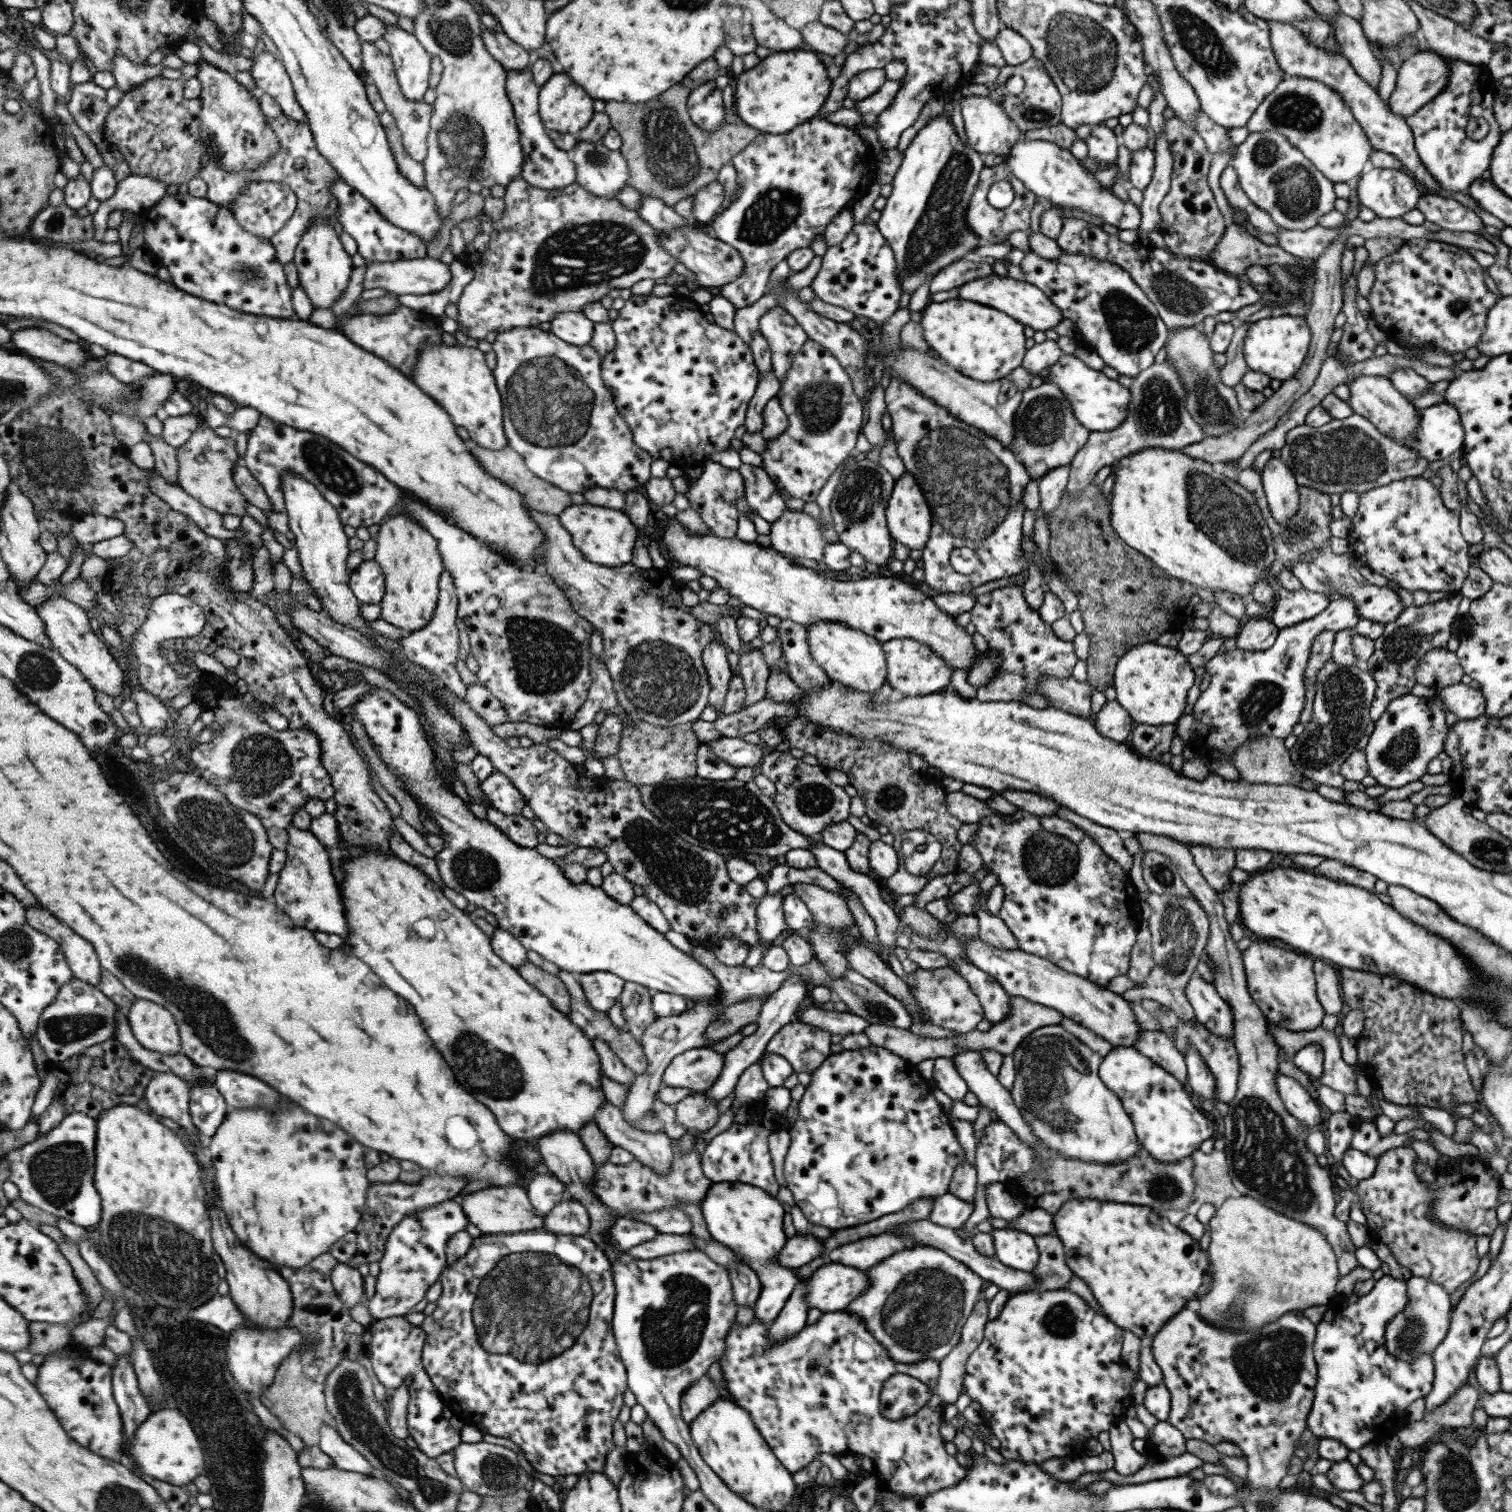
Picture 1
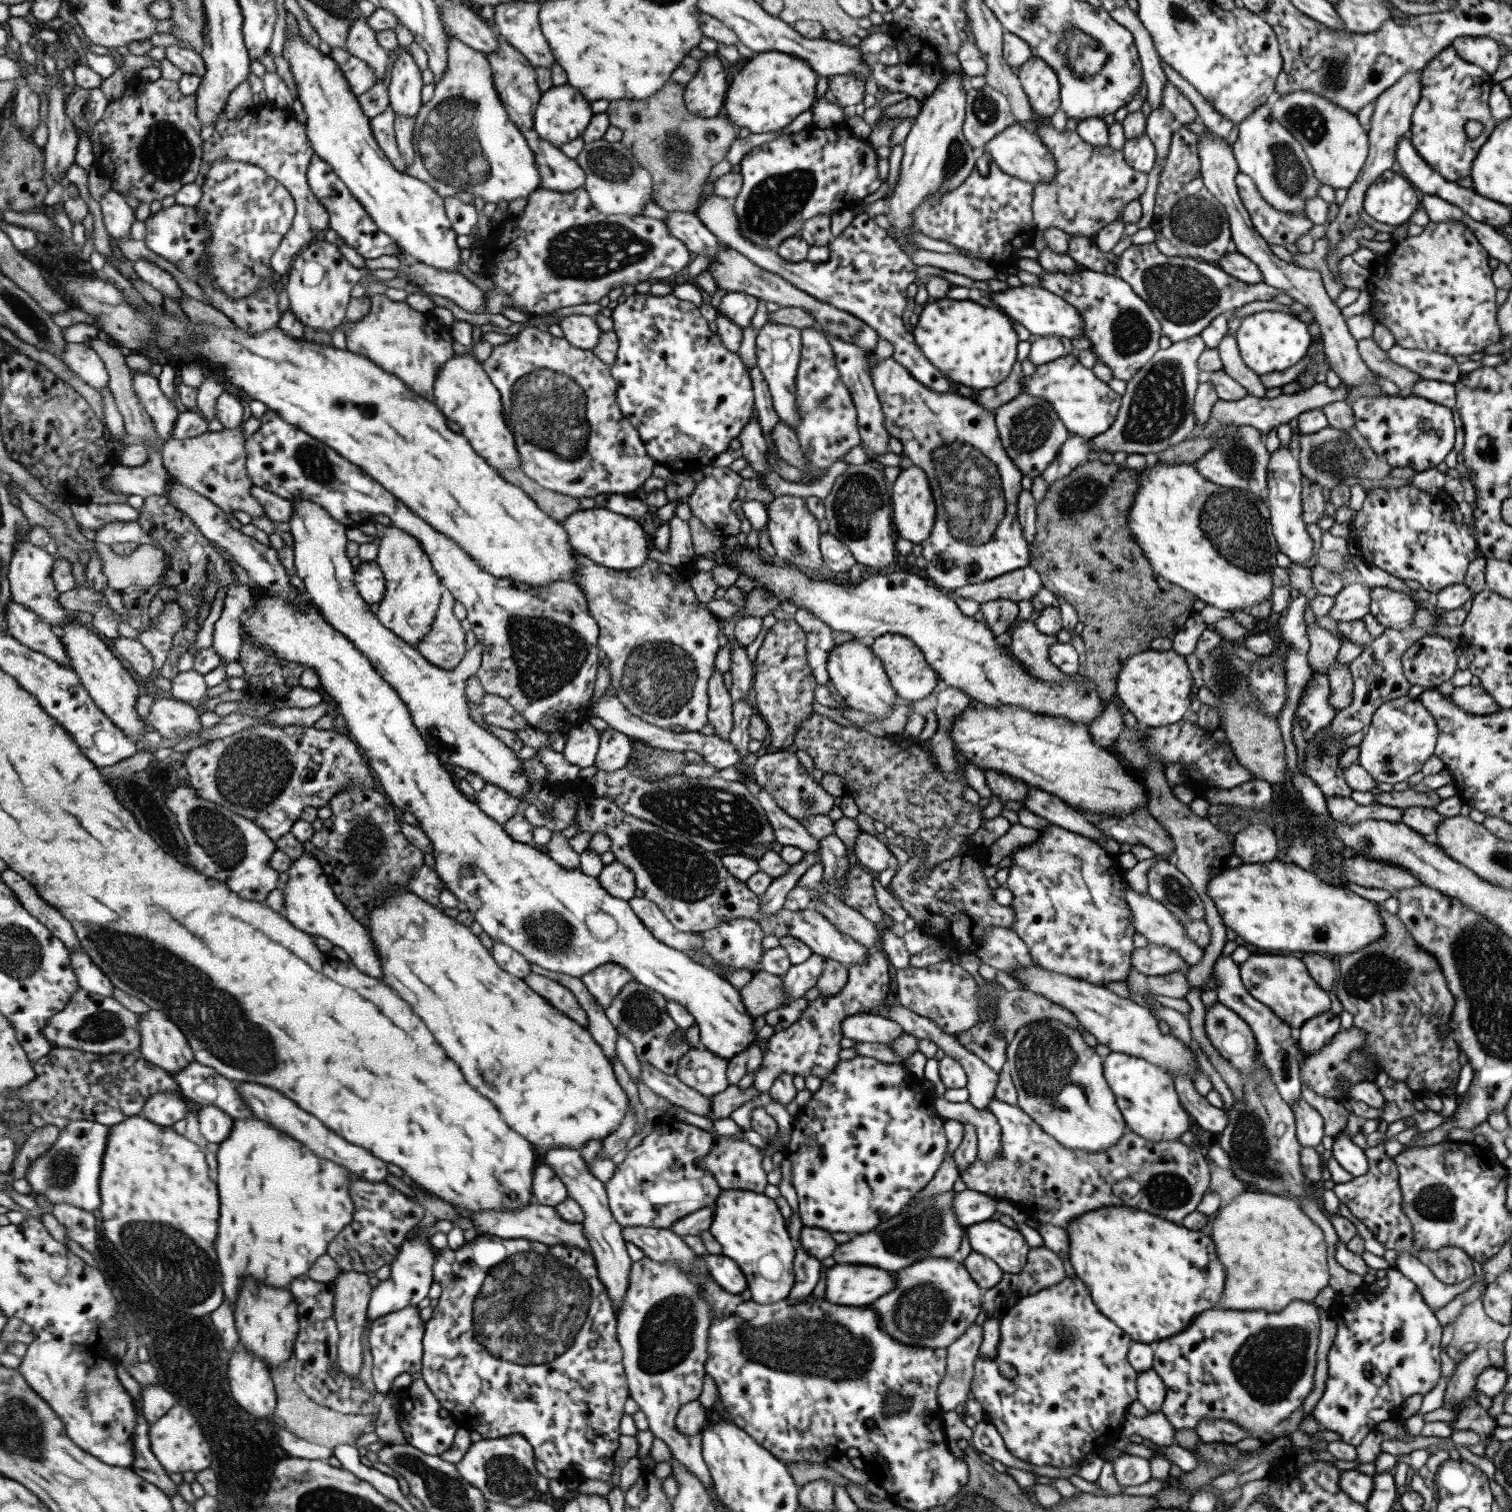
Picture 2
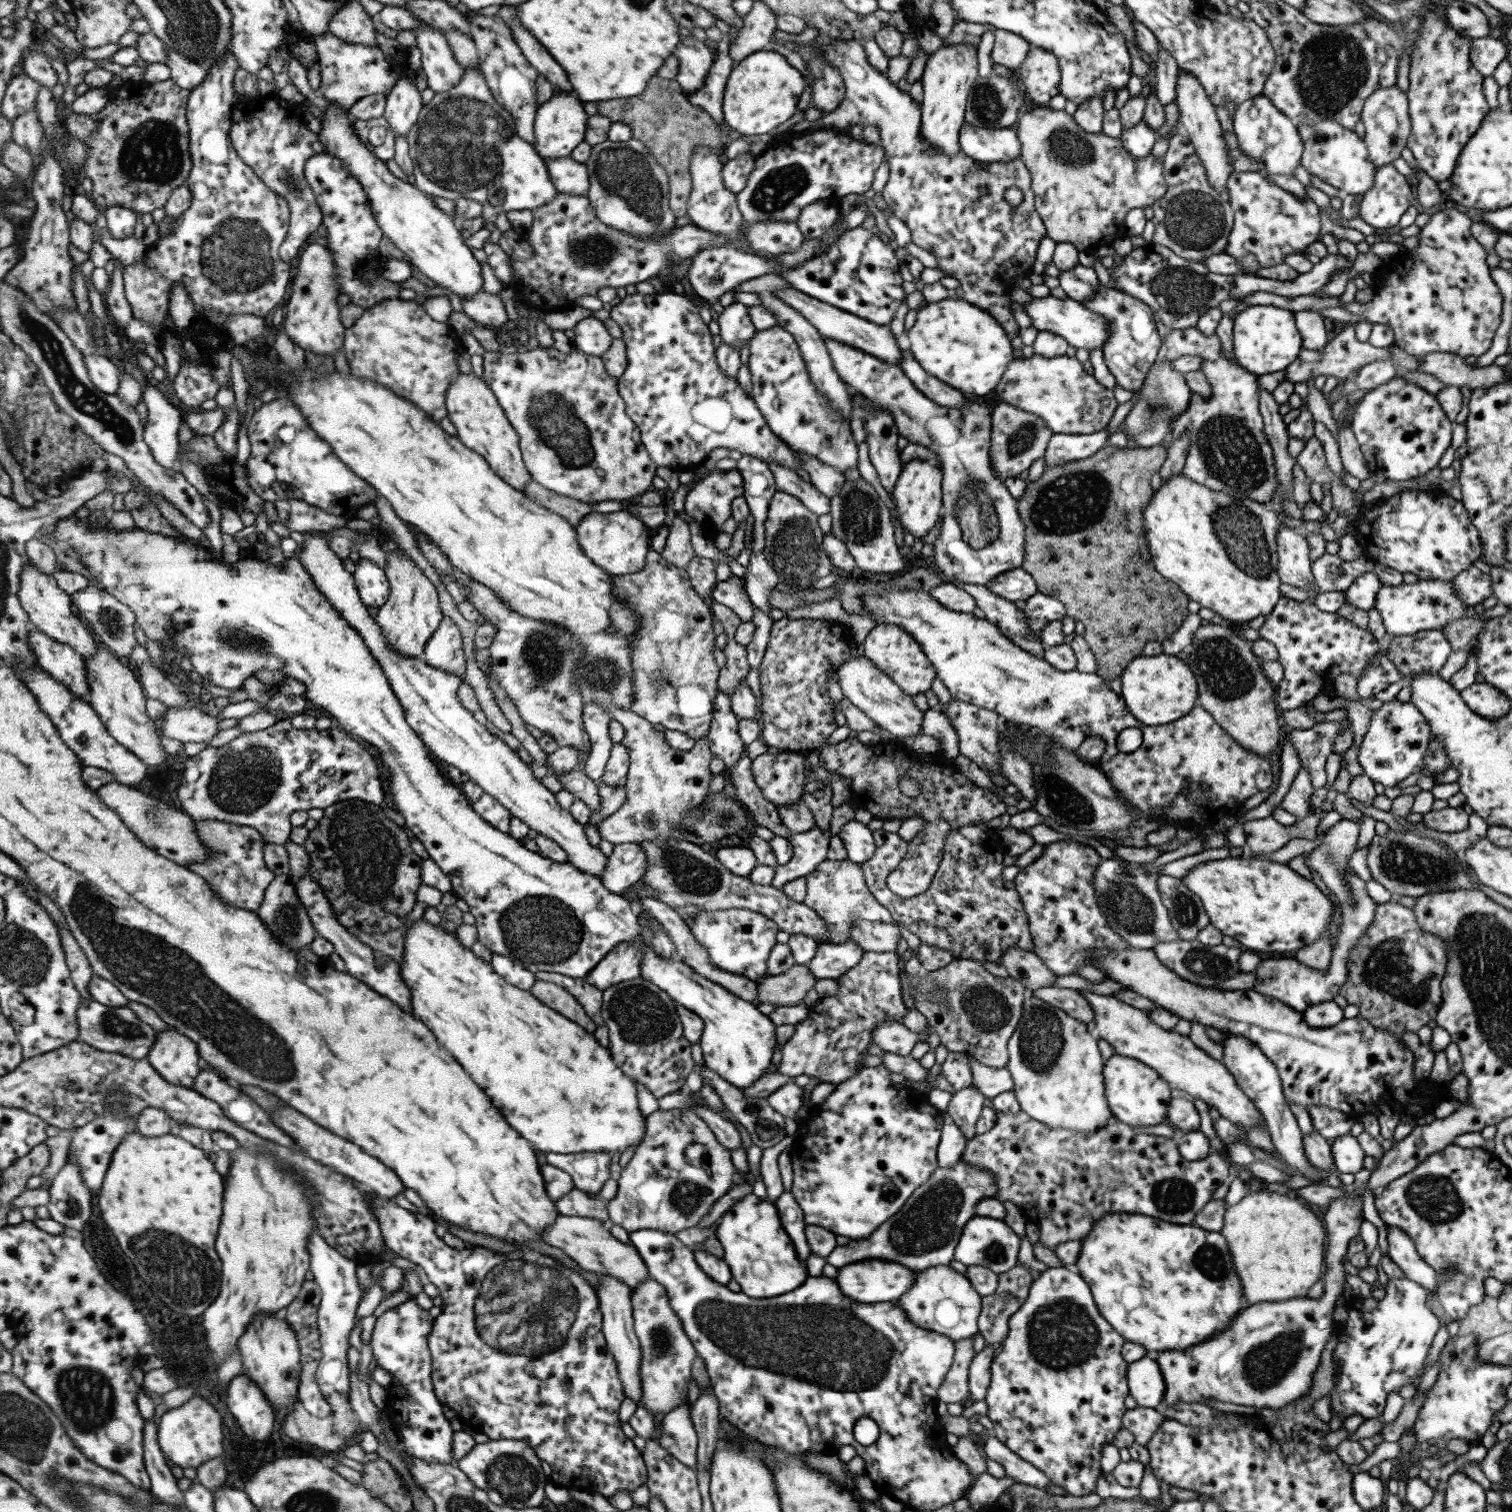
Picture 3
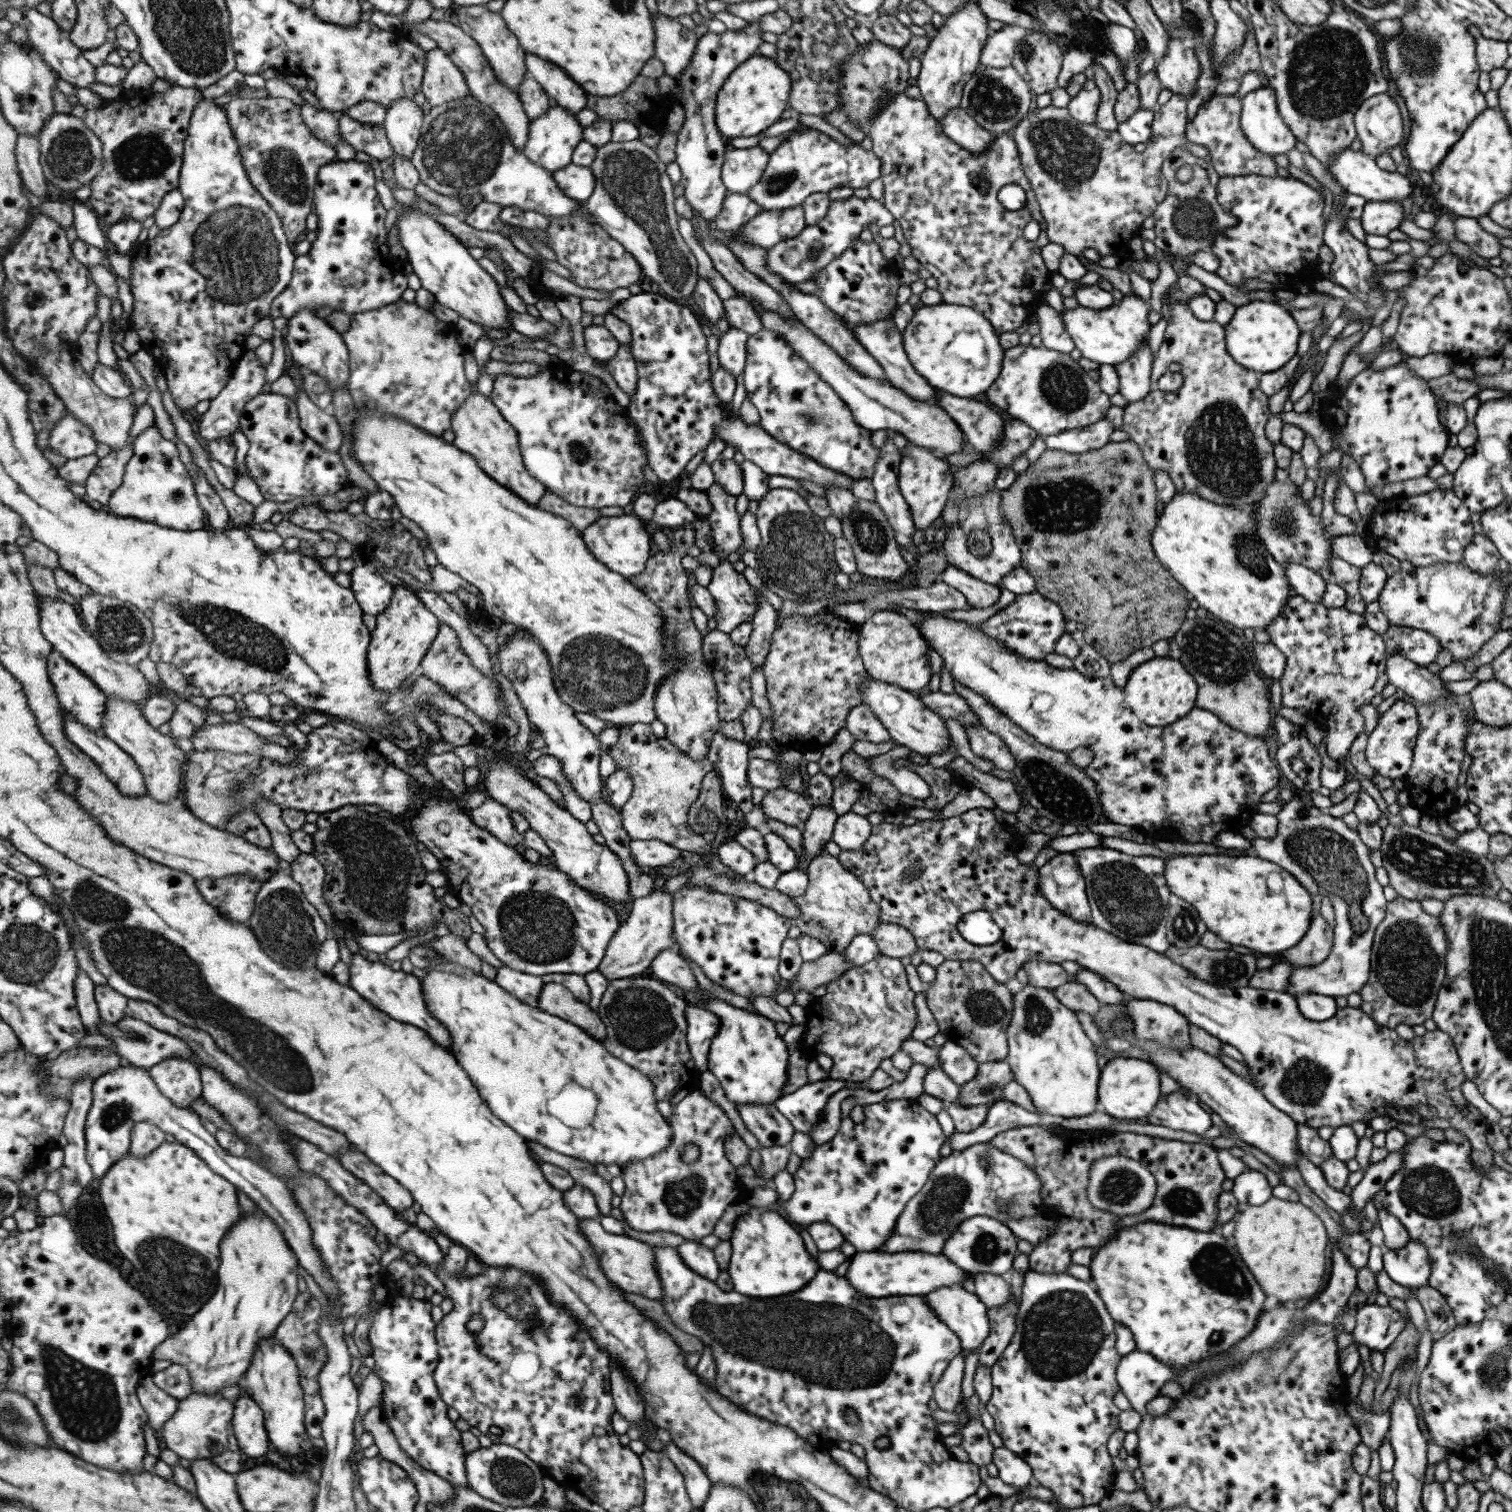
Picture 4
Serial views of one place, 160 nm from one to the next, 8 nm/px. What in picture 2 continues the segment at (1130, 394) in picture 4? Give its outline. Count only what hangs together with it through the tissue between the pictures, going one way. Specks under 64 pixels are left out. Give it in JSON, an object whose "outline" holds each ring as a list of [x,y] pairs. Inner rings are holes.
{"outline":[[[1085,268],[1071,274],[1063,274],[1059,270],[1044,272],[1041,277],[1037,276],[1041,286],[1077,309],[1082,318],[1082,334],[1091,341],[1096,358],[1111,369],[1112,378],[1128,381],[1156,353],[1157,340],[1162,336],[1160,324],[1145,302],[1116,274],[1101,274]]]}

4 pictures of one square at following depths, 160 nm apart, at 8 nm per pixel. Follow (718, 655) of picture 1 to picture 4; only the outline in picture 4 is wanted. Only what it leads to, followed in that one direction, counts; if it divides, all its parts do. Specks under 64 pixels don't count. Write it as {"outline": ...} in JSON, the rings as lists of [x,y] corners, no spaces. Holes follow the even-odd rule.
{"outline":[[[721,726],[712,736],[705,756],[717,771],[726,796],[731,802],[735,802],[743,815],[754,805],[751,801],[752,786],[746,777],[749,746],[739,740],[731,740],[723,733]]]}

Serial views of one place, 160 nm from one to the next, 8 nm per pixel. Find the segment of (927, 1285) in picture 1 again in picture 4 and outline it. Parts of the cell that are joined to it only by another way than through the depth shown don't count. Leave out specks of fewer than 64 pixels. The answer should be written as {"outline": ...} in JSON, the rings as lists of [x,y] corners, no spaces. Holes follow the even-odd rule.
{"outline":[[[942,1286],[933,1292],[921,1294],[926,1305],[934,1310],[943,1324],[952,1330],[960,1340],[960,1349],[963,1354],[974,1352],[982,1345],[989,1334],[989,1321],[986,1315],[986,1306],[977,1298],[975,1293],[969,1293],[962,1286]]]}

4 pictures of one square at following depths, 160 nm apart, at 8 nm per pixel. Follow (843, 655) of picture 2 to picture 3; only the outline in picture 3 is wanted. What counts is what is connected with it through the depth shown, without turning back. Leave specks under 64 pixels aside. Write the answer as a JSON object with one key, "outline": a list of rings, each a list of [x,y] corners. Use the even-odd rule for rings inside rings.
{"outline":[[[859,654],[857,658],[846,658],[845,662],[840,664],[840,667],[835,670],[835,676],[841,688],[841,692],[845,699],[853,706],[857,707],[866,717],[869,717],[877,727],[885,728],[889,734],[896,736],[898,741],[904,741],[906,737],[920,737],[918,732],[921,728],[923,713],[915,707],[911,698],[907,694],[903,694],[898,686],[886,674],[881,672],[881,669],[873,666],[869,659]]]}

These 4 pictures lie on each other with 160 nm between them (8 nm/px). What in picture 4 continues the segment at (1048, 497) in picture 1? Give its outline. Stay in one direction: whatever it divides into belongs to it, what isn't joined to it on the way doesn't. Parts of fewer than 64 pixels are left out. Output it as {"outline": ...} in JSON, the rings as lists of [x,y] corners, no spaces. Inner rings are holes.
{"outline":[[[1101,419],[1091,426],[1071,428],[1061,433],[1043,438],[1047,450],[1057,450],[1067,454],[1081,454],[1087,450],[1097,450],[1110,442],[1109,435],[1114,431],[1111,424]]]}

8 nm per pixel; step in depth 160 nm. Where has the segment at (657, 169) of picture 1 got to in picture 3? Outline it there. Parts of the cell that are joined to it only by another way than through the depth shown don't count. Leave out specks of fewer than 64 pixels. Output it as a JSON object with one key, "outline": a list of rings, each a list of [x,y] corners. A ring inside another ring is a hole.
{"outline":[[[653,76],[648,85],[637,95],[608,101],[595,101],[597,115],[606,116],[611,122],[622,122],[629,125],[632,138],[641,141],[645,148],[662,166],[668,178],[668,208],[673,216],[687,216],[687,197],[691,192],[690,154],[695,145],[709,147],[712,151],[719,150],[721,127],[713,123],[709,114],[700,107],[693,107],[682,88],[675,80],[665,80]],[[667,108],[667,122],[643,122],[653,120],[655,110]]]}

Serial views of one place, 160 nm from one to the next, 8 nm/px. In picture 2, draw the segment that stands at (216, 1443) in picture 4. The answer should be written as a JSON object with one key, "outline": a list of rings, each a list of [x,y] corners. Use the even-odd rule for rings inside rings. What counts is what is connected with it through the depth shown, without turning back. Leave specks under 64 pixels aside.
{"outline":[[[177,1404],[173,1409],[167,1412],[167,1415],[163,1416],[157,1423],[150,1428],[149,1438],[151,1442],[151,1450],[155,1457],[159,1459],[162,1466],[165,1467],[168,1472],[187,1472],[191,1470],[194,1473],[208,1469],[213,1462],[212,1444],[209,1443],[208,1436],[205,1435],[203,1425],[197,1417],[193,1415],[193,1412],[188,1407]]]}

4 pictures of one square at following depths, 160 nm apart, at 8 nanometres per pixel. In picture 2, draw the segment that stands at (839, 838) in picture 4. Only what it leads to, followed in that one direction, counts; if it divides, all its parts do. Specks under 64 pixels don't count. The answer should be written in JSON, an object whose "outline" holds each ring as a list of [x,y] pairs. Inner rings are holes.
{"outline":[[[862,830],[854,838],[852,856],[855,862],[869,872],[874,870],[881,872],[895,864],[895,857],[885,848],[885,845],[875,839],[873,835]]]}

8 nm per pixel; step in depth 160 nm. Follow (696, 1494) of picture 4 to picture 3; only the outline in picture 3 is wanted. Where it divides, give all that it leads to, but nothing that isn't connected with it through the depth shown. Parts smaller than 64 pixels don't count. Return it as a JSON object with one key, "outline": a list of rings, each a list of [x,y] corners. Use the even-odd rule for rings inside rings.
{"outline":[[[681,1404],[671,1412],[667,1412],[658,1424],[656,1443],[681,1464],[695,1469],[696,1435],[689,1417],[689,1404]]]}

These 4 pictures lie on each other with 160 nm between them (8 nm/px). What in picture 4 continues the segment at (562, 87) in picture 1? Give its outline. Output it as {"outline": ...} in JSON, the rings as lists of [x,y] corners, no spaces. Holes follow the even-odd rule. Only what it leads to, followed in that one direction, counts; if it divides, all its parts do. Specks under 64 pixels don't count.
{"outline":[[[557,105],[532,121],[530,137],[523,151],[554,175],[571,164],[581,132],[584,130],[571,111]]]}

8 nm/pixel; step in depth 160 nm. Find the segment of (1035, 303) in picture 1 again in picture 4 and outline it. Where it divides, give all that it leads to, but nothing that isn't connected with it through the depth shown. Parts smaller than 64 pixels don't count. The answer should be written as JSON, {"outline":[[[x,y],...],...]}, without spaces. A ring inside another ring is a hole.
{"outline":[[[1131,291],[1123,296],[1119,304],[1109,305],[1101,310],[1093,310],[1083,306],[1074,309],[1065,309],[1059,313],[1064,322],[1065,330],[1069,333],[1075,348],[1081,353],[1081,357],[1096,362],[1115,366],[1125,362],[1144,342],[1151,325],[1147,321],[1150,306],[1135,292]]]}

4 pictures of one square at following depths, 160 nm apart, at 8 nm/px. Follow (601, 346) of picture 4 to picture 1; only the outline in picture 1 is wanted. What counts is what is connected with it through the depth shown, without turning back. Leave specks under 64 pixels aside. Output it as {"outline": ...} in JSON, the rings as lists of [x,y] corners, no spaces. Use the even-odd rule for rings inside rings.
{"outline":[[[579,312],[559,313],[551,322],[551,329],[561,340],[573,346],[587,345],[591,340],[594,322]]]}

